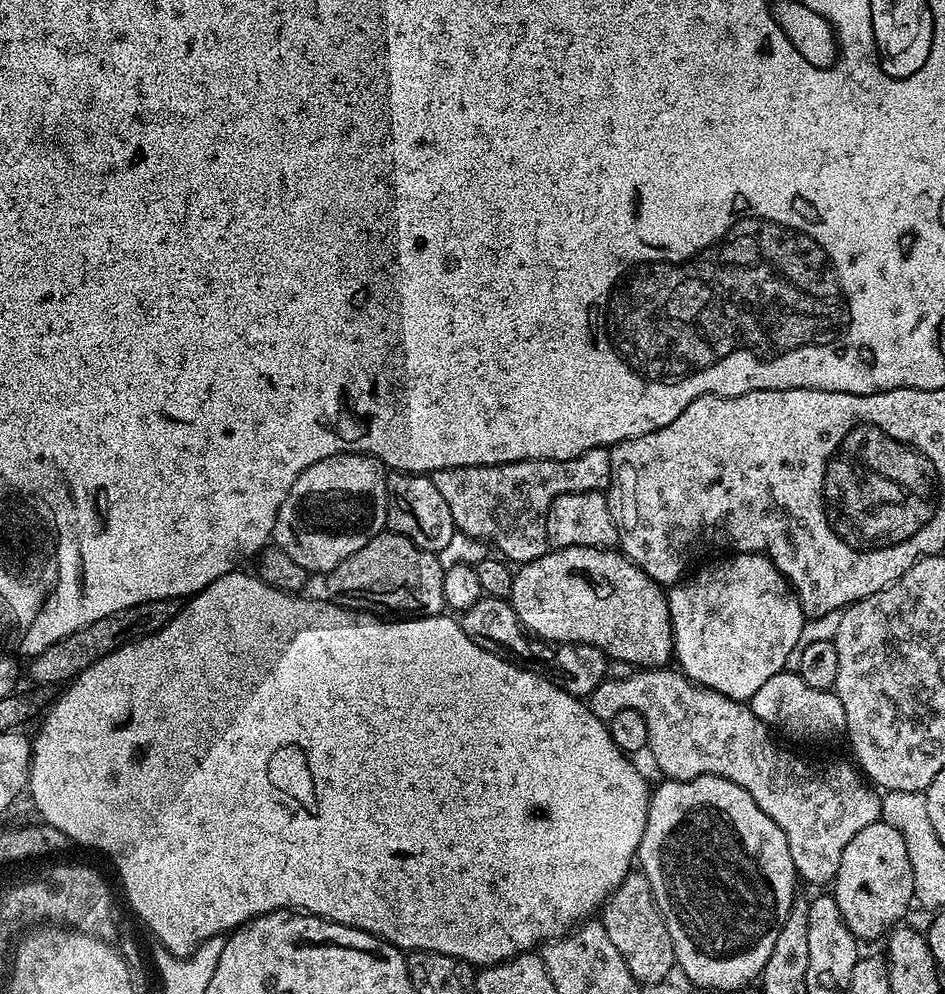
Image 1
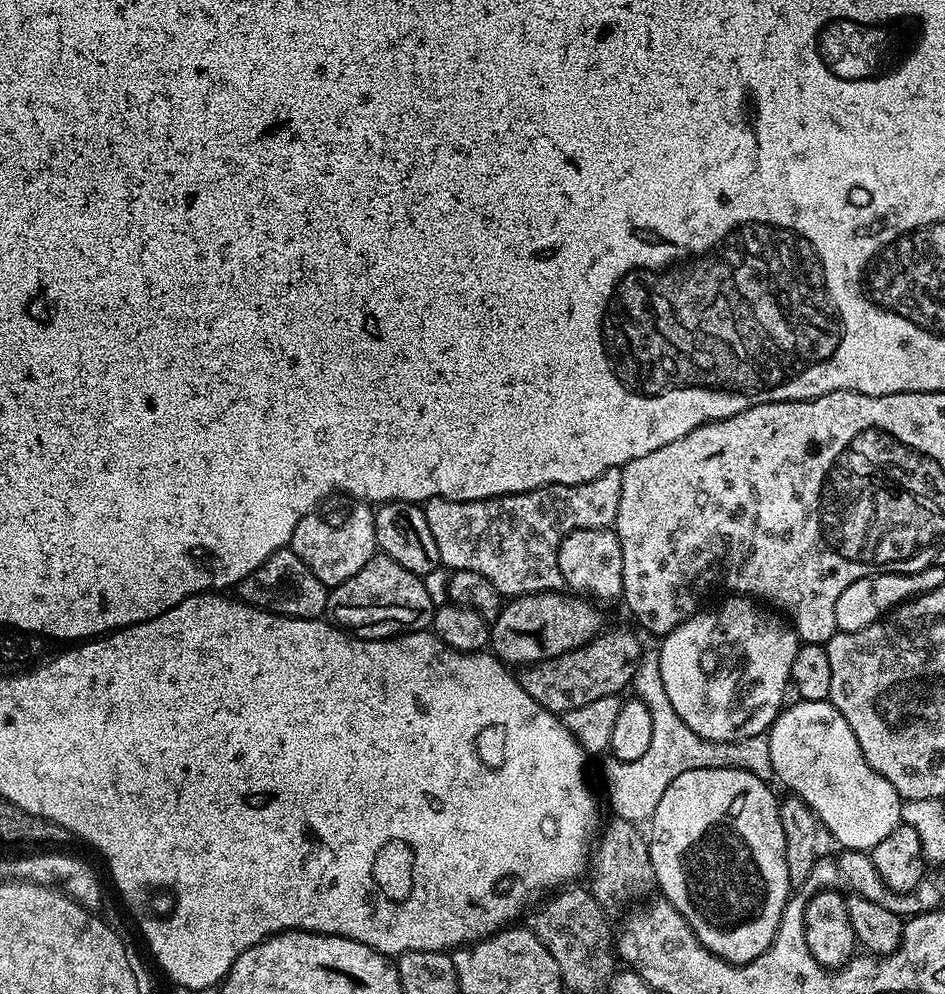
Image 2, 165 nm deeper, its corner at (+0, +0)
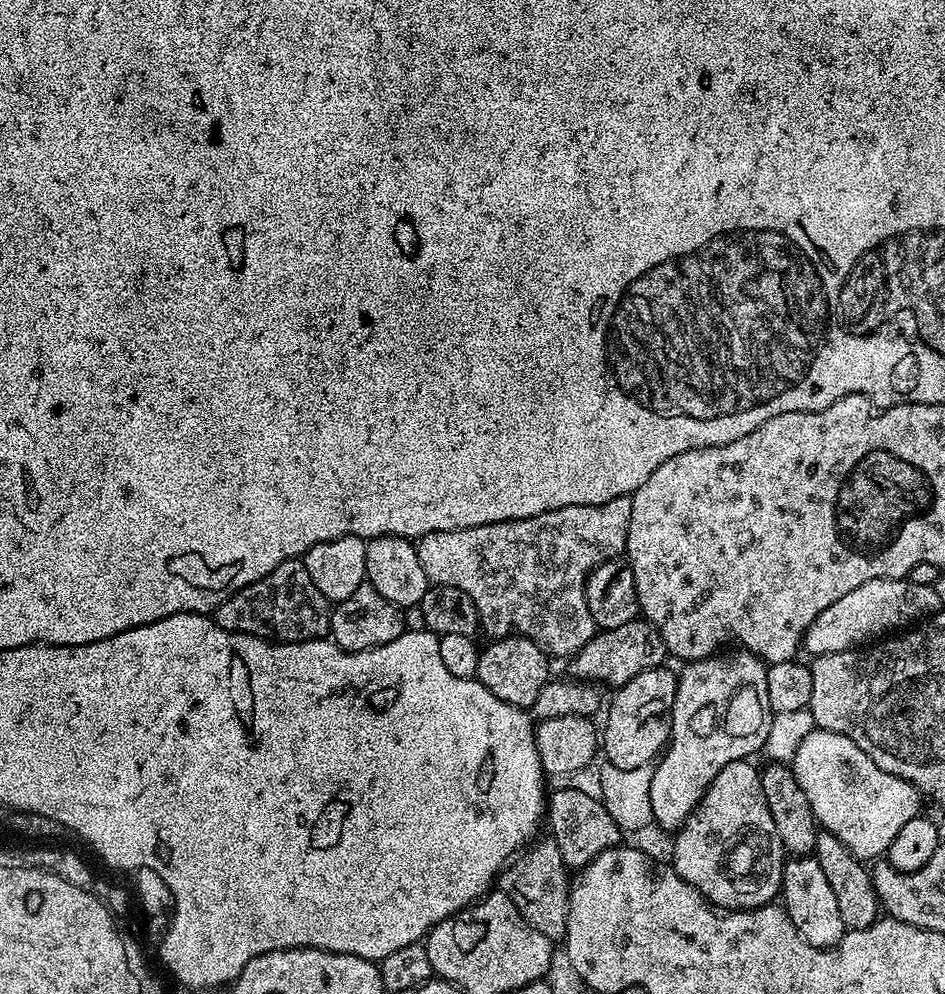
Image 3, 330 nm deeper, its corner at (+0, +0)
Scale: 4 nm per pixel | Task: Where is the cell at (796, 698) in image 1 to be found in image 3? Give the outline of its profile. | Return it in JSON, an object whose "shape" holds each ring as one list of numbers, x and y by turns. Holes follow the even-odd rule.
{"shape":[[816,728,806,734,790,767,798,778,798,786,802,786,802,791,806,793,806,802,810,802,810,810,816,816,817,825,823,831,838,837,858,859,865,862,883,857,890,842,894,842,894,837,898,835,898,830,902,830,902,826,906,826,906,822,910,822,915,816,921,815,922,794,913,784,879,768,853,740,837,732]]}

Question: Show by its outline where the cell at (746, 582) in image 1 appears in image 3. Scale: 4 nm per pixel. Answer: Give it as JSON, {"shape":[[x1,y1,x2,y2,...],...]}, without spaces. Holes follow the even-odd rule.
{"shape":[[732,650,729,656,717,654,708,656,704,660,693,660,683,665,684,673,679,673,676,682,676,701,672,707,672,734,666,745,666,751,659,757,658,763,653,769,653,780,650,784,650,804,653,806,653,821,664,828,672,828,671,830,679,830,684,827,688,820,688,815,700,805,700,800,706,794,706,790,714,782,714,778,718,778,718,774,730,762,735,760,748,760,752,758,755,752,759,753,763,749,766,742,766,734,770,734,770,726,772,725,772,717,774,715,770,706,770,694,766,694,766,678,768,670,763,660,758,656,752,655,750,652,743,650]]}

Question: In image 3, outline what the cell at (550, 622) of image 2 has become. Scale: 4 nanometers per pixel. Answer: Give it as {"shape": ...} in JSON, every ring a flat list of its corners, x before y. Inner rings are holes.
{"shape":[[501,636,489,644,492,645,480,652,475,679,479,680,482,686,486,686,486,690,490,690,494,698,502,698,502,702,515,708,531,710,534,702,538,702,542,686,550,679,549,657,533,640,525,636]]}

